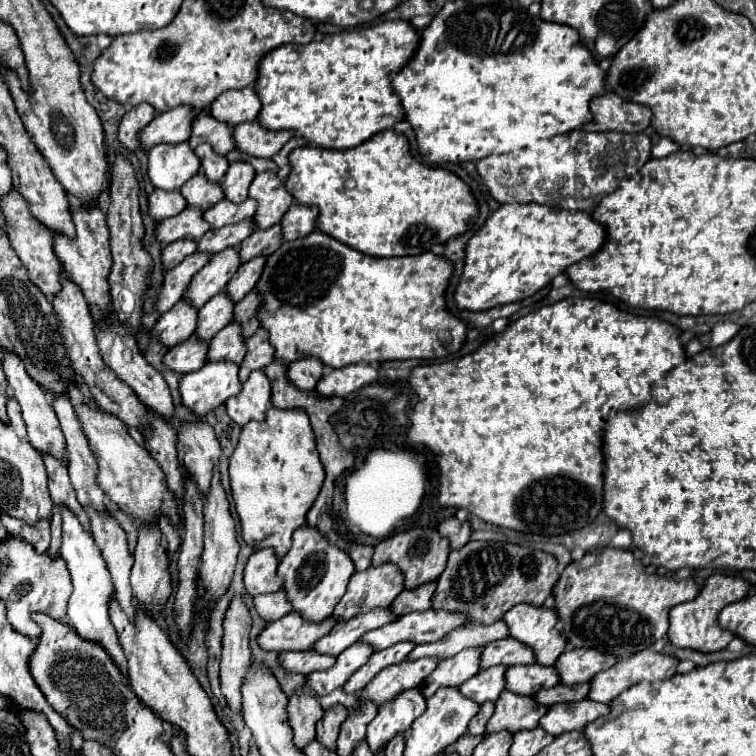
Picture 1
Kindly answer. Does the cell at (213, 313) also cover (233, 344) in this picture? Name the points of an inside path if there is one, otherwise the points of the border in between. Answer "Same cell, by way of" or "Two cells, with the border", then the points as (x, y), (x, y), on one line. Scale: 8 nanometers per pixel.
Two cells, with the border (208, 343), (219, 333), (219, 330), (222, 330), (226, 325), (229, 325), (233, 321)

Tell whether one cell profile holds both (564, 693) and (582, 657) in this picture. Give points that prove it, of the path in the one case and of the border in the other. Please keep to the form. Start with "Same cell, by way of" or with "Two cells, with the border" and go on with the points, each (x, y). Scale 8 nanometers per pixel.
Two cells, with the border (560, 683), (565, 686), (574, 686), (577, 684), (589, 683)

